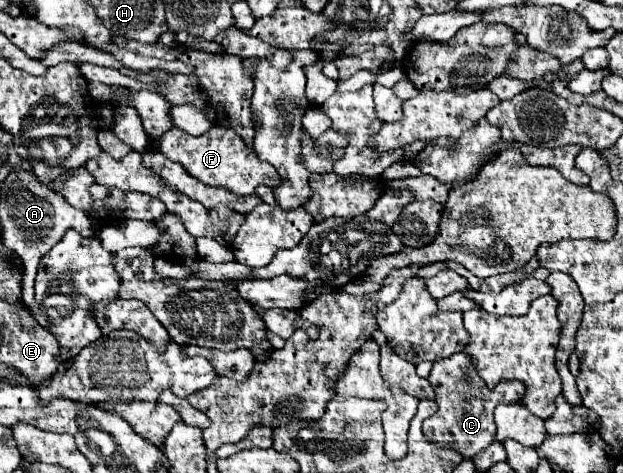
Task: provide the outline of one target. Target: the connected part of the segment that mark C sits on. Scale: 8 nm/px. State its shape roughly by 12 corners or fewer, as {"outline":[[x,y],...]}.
{"outline":[[472,359],[436,361],[428,381],[438,413],[426,439],[464,457],[494,441],[494,407],[524,385],[490,391]]}

